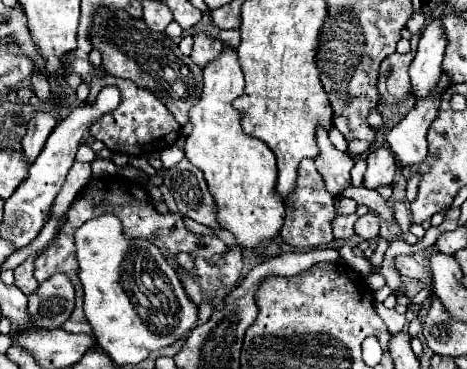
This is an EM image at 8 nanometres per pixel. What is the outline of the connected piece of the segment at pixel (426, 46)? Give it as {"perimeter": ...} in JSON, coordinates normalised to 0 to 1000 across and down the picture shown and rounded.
{"perimeter":[[[927,46],[901,89],[889,160],[880,165],[876,203],[884,225],[884,257],[914,263],[944,209],[944,165],[953,149],[957,95],[944,68],[944,46]]]}

